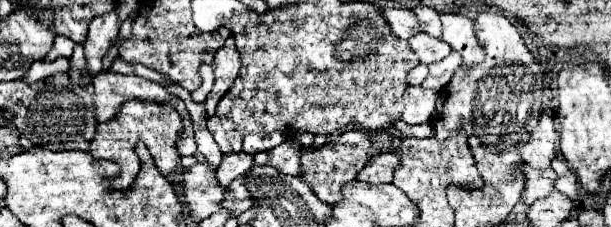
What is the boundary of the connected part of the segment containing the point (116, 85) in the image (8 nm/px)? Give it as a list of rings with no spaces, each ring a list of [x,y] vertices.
[[[101,71],[93,79],[93,105],[95,119],[109,121],[119,111],[121,103],[129,99],[129,75],[119,75],[113,71]]]

